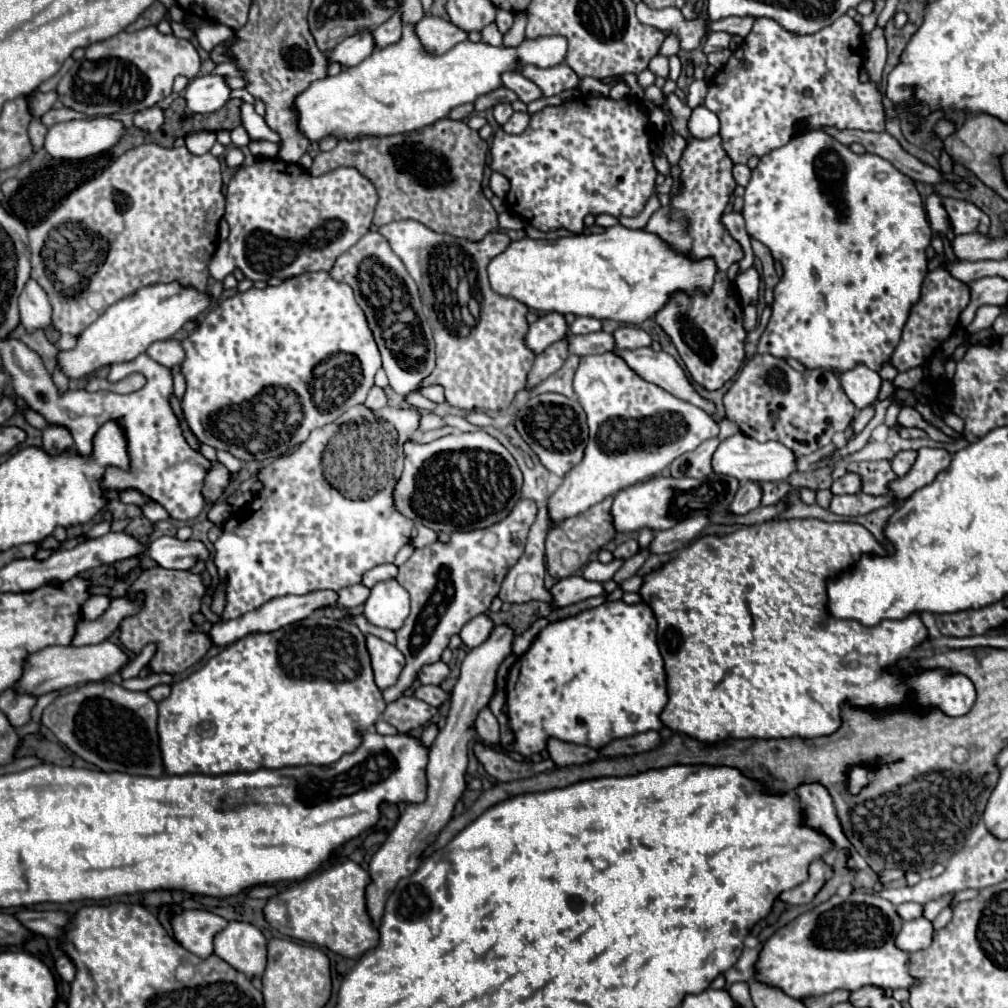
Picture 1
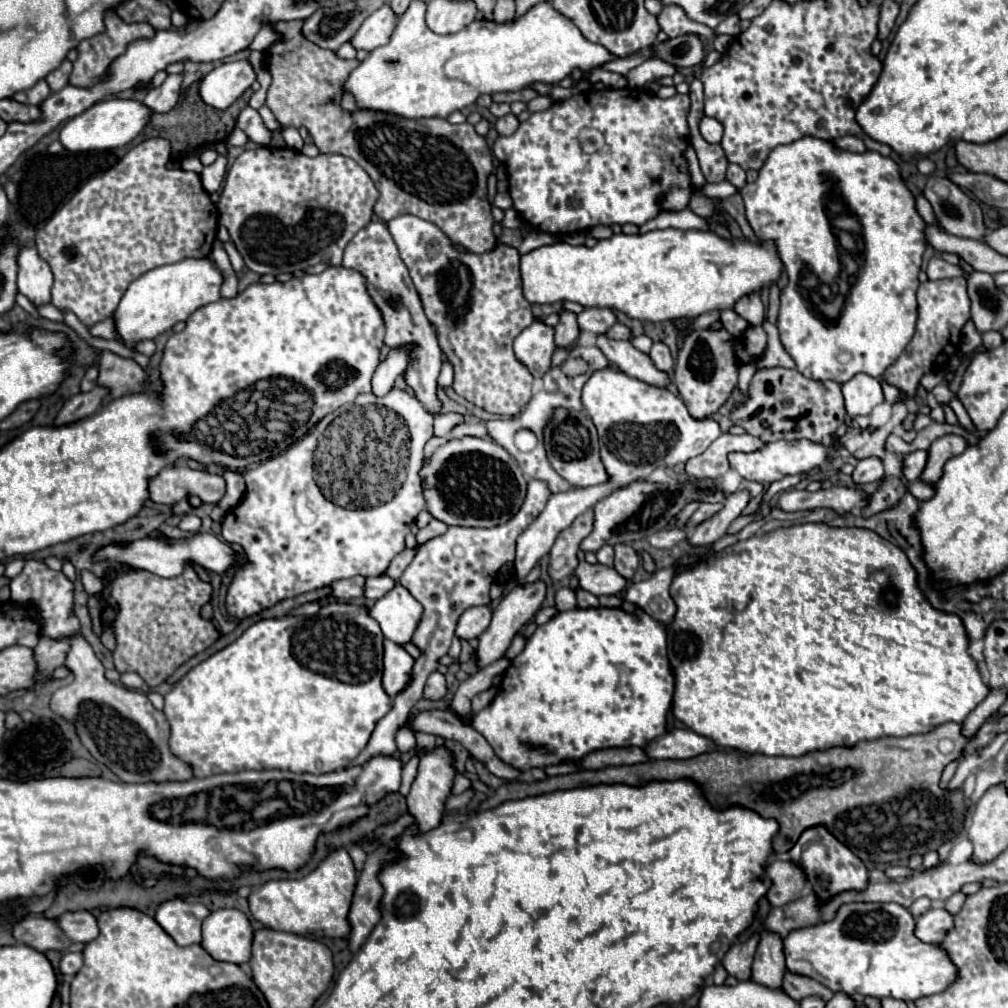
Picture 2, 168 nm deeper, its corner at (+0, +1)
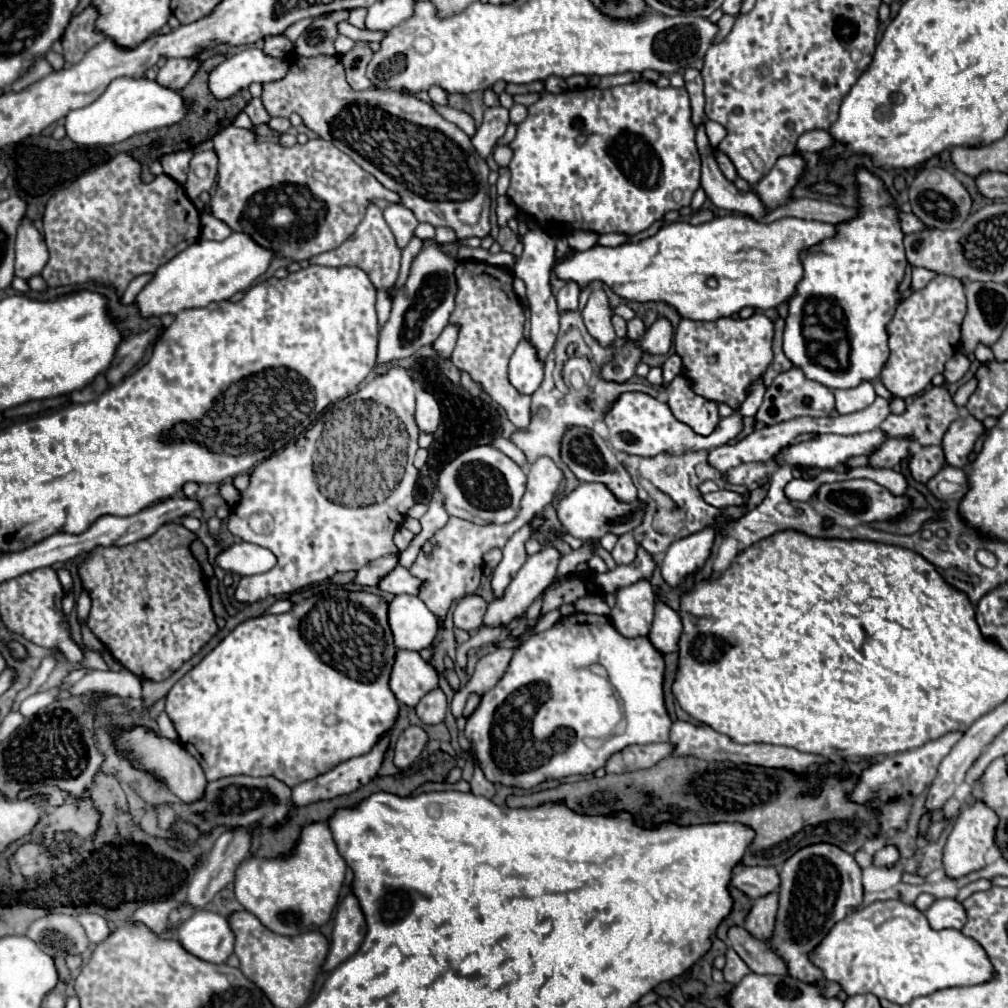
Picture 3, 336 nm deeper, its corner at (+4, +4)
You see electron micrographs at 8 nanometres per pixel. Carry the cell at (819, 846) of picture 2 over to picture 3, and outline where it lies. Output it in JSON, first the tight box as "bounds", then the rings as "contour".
{"bounds":[766,845,862,985],"contour":[[[810,845],[786,861],[780,871],[780,907],[774,933],[766,941],[788,965],[788,975],[822,985],[824,973],[810,961],[810,953],[828,931],[862,903],[862,869],[854,857],[834,845]]]}

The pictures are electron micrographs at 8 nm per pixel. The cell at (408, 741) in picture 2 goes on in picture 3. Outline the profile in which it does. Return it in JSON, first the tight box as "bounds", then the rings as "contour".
{"bounds":[394,727,428,769],"contour":[[[408,727],[402,731],[396,749],[394,749],[394,763],[396,767],[404,769],[408,767],[424,749],[424,745],[428,743],[428,733],[422,727]]]}

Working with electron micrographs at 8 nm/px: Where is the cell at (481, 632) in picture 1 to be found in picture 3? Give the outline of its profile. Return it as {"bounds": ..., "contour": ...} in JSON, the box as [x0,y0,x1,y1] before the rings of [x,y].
{"bounds":[454,595,488,631],"contour":[[[480,595],[462,597],[454,609],[454,625],[464,631],[478,629],[482,625],[486,607],[488,607],[488,603]]]}

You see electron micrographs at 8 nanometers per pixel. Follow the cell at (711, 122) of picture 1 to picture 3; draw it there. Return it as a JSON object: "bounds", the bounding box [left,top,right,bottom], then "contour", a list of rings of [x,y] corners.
{"bounds":[706,119,726,147],"contour":[[[710,119],[706,121],[706,133],[708,133],[708,139],[710,139],[712,147],[718,147],[720,141],[726,137],[726,129],[720,123],[710,121]]]}

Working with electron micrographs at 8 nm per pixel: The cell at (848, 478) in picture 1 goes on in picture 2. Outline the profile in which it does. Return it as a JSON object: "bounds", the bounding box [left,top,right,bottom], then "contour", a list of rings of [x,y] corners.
{"bounds":[852,458,884,486],"contour":[[[864,458],[856,464],[854,472],[852,472],[852,480],[856,486],[862,484],[870,484],[870,482],[878,482],[884,476],[884,468],[882,462],[878,458]]]}

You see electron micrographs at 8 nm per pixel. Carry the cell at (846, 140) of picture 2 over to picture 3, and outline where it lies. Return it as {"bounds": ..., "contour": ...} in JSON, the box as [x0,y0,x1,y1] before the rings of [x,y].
{"bounds":[798,131,832,151],"contour":[[[806,131],[798,137],[798,151],[822,151],[832,145],[832,137],[826,131]]]}

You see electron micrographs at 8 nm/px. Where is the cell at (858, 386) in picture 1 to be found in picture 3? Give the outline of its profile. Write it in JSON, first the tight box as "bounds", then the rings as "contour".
{"bounds":[834,381,876,415],"contour":[[[864,381],[854,389],[836,389],[834,397],[836,397],[836,411],[840,415],[848,415],[872,405],[876,393],[874,393],[874,387],[868,381]]]}

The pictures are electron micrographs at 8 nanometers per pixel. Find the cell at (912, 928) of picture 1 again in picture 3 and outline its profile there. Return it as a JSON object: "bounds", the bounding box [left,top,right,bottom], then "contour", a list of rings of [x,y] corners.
{"bounds":[926,899,966,929],"contour":[[[936,899],[926,917],[932,929],[962,929],[966,923],[966,911],[956,899]]]}

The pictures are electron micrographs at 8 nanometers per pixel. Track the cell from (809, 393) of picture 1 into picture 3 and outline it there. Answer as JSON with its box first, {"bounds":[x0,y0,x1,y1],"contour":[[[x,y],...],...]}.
{"bounds":[756,367,834,425],"contour":[[[794,367],[786,373],[780,373],[772,385],[766,389],[766,395],[764,395],[764,401],[762,401],[762,407],[756,415],[756,421],[764,423],[764,425],[778,425],[782,421],[790,421],[790,419],[796,419],[796,417],[826,417],[834,411],[834,395],[828,387],[824,387],[822,383],[818,381],[812,381],[808,379],[802,369]]]}

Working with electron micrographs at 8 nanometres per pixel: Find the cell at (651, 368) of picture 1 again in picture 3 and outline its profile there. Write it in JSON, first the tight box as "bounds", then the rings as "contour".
{"bounds":[582,289,616,345],"contour":[[[604,289],[592,291],[588,297],[586,307],[582,309],[582,319],[588,329],[588,333],[602,341],[602,345],[612,345],[616,341],[616,333],[612,327],[612,309],[608,305],[608,297]]]}

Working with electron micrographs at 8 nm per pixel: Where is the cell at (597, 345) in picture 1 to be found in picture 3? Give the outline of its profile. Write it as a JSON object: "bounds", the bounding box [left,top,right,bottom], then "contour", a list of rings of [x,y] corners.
{"bounds":[628,317,646,341],"contour":[[[634,317],[632,321],[628,321],[628,339],[636,341],[638,337],[642,337],[646,333],[646,327],[644,327],[644,321]]]}

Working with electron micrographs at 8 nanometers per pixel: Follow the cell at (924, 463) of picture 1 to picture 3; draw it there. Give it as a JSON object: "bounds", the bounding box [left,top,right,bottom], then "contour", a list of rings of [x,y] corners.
{"bounds":[942,415,988,467],"contour":[[[974,415],[954,421],[954,425],[950,425],[950,429],[946,431],[946,437],[942,441],[942,447],[946,453],[946,463],[952,467],[966,467],[970,461],[974,443],[982,433],[988,433],[988,429]]]}

